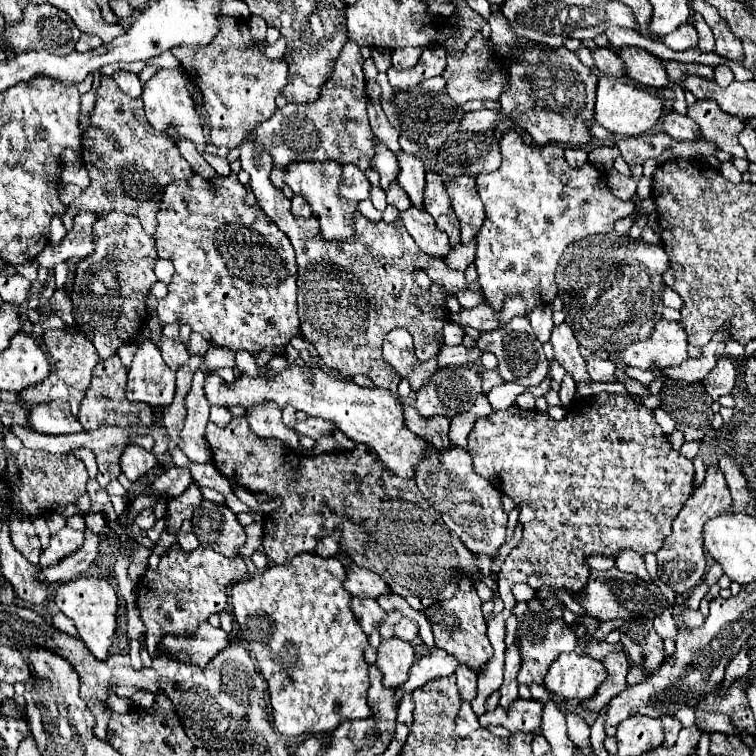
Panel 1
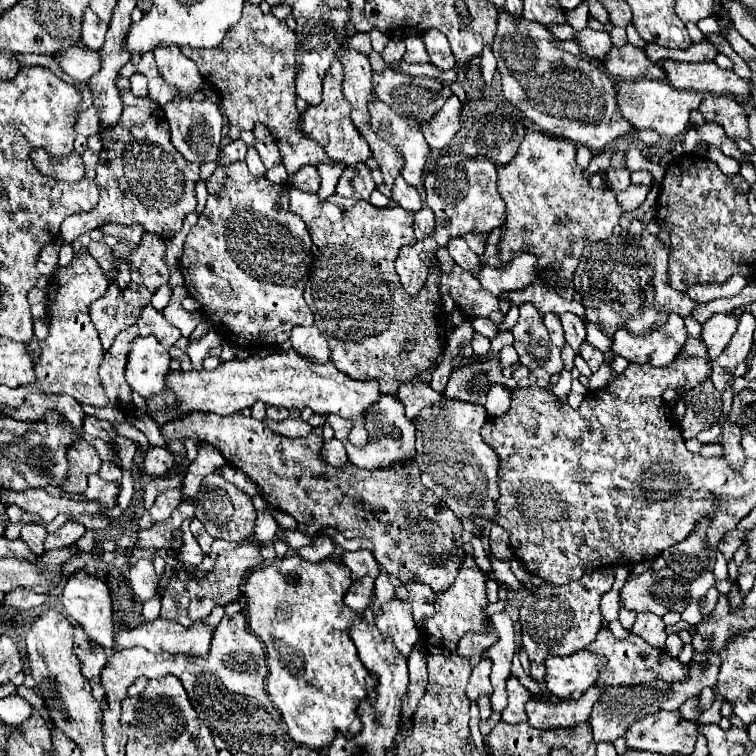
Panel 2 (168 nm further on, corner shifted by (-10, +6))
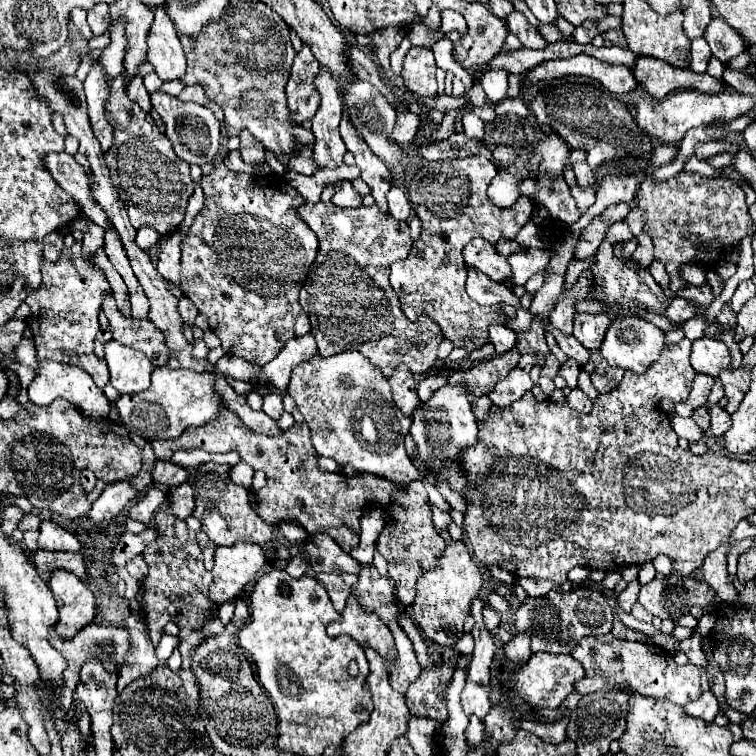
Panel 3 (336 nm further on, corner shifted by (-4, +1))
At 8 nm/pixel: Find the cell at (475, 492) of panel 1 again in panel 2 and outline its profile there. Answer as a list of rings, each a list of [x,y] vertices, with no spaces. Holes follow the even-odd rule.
[[[443,401],[435,407],[425,407],[415,419],[417,453],[415,463],[421,469],[421,481],[431,489],[459,519],[483,517],[493,521],[499,515],[499,457],[483,443],[479,429],[487,420],[484,406],[461,401]]]

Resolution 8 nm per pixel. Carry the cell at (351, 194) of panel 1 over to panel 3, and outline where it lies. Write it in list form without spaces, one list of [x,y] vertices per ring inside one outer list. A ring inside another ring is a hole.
[[[337,182],[335,196],[331,202],[341,208],[357,208],[357,206],[361,206],[361,194],[353,188],[351,182]]]

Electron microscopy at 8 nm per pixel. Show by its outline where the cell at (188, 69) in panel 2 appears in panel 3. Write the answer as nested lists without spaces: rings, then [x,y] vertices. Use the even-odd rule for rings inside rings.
[[[153,6],[155,20],[147,36],[147,60],[155,66],[161,80],[177,80],[185,74],[187,62],[173,22],[169,20],[165,8]]]

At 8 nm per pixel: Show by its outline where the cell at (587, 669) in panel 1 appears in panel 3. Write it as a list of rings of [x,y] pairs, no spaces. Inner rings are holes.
[[[537,652],[531,654],[531,658],[519,666],[519,670],[515,670],[511,674],[511,688],[519,694],[519,698],[525,700],[525,704],[529,706],[537,706],[537,708],[559,708],[561,702],[575,690],[573,684],[581,678],[581,664],[577,664],[577,660],[573,660],[571,656],[559,654],[545,654],[545,652]]]

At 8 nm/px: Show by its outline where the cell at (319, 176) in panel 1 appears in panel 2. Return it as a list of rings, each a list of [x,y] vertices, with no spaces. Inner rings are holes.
[[[247,1],[243,5],[241,21],[227,31],[219,47],[181,49],[183,55],[195,61],[199,71],[209,71],[205,79],[219,89],[223,111],[229,119],[229,137],[239,139],[239,133],[251,129],[253,123],[265,123],[269,129],[273,129],[279,141],[283,165],[289,175],[297,173],[305,165],[317,167],[319,163],[331,161],[317,143],[311,143],[311,139],[303,139],[303,135],[299,135],[299,113],[295,109],[295,39],[297,35],[285,25],[285,21],[279,21],[273,15],[263,15],[257,5]]]

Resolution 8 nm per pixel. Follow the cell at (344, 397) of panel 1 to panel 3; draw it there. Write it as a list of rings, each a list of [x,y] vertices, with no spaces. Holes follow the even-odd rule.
[[[167,366],[155,368],[151,374],[151,386],[137,394],[119,394],[111,404],[117,408],[121,422],[145,440],[167,440],[177,438],[189,426],[201,426],[217,418],[217,412],[223,408],[219,396],[213,392],[213,380],[209,376],[197,376],[189,370],[171,370]]]

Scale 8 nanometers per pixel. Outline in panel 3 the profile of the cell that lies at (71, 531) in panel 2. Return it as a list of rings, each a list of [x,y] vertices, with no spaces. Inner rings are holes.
[[[43,520],[41,528],[39,528],[39,548],[43,550],[71,550],[71,552],[79,552],[81,544],[79,540],[69,534],[65,528]]]

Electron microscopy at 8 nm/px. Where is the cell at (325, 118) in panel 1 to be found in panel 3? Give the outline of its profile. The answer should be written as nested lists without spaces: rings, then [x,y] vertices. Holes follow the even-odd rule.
[[[243,130],[243,132],[239,134],[239,138],[241,138],[239,152],[241,152],[243,162],[247,162],[247,164],[257,164],[257,162],[263,162],[263,160],[265,160],[263,146],[249,134],[249,130]]]

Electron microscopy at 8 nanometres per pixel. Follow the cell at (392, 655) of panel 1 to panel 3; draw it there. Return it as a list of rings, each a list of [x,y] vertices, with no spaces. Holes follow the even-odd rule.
[[[361,564],[361,570],[357,574],[357,584],[353,586],[353,596],[361,600],[361,606],[365,610],[373,610],[381,616],[381,620],[397,620],[397,604],[389,604],[389,600],[395,602],[393,594],[393,582],[389,576],[381,576],[373,564]]]

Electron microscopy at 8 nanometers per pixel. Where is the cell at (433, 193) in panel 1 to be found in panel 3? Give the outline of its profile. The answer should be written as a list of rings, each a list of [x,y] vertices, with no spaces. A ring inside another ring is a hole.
[[[473,238],[465,248],[463,248],[463,256],[465,262],[477,270],[481,270],[483,274],[487,274],[491,280],[495,282],[503,282],[507,278],[511,278],[511,268],[507,258],[503,258],[493,244],[489,244],[487,240],[481,238]]]

